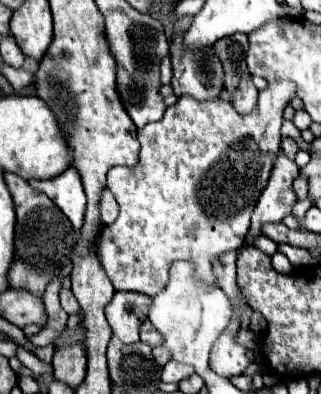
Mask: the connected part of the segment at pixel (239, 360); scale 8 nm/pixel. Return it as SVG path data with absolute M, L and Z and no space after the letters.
M234 313L230 327L222 333L222 337L218 337L218 341L210 351L210 369L216 375L222 375L222 377L242 375L244 369L248 367L246 349L234 341L234 335L238 329L240 329L240 321L238 321L238 313Z

